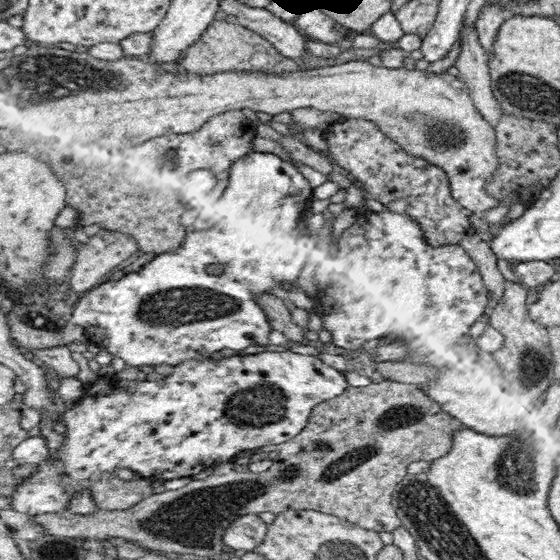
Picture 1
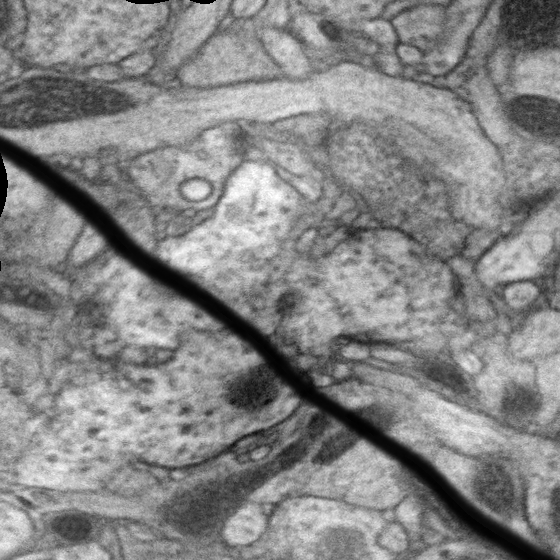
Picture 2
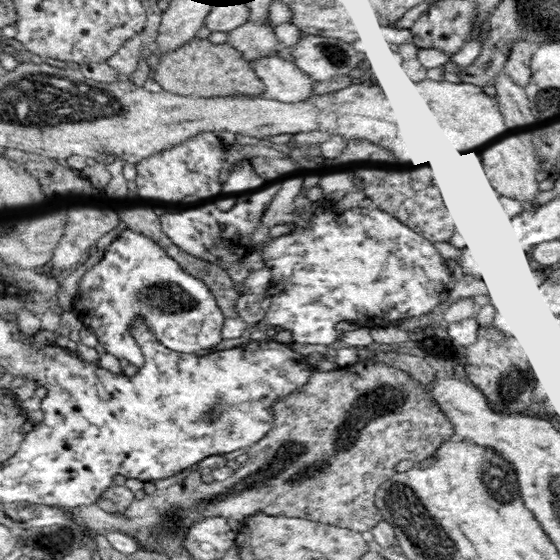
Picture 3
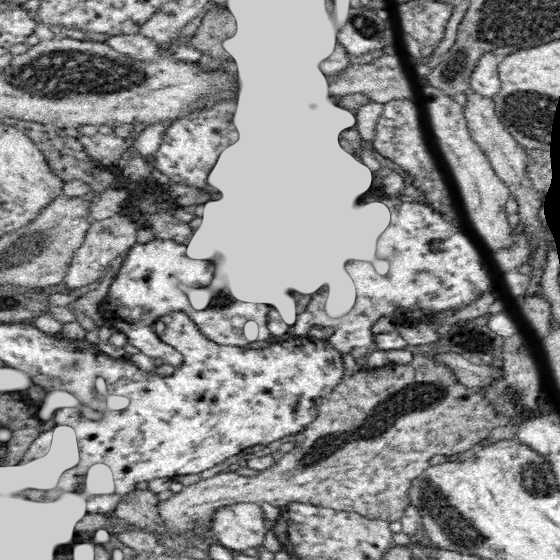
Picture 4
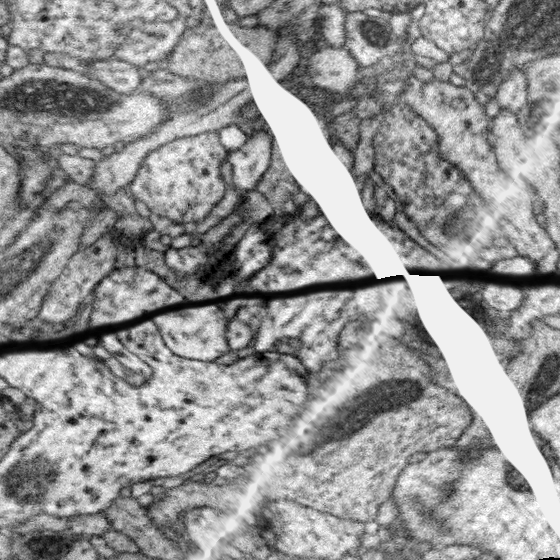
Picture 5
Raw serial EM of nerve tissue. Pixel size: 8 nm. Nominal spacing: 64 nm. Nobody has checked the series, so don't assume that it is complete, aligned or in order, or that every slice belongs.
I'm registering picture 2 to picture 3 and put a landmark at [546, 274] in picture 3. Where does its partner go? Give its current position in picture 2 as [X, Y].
[517, 320]

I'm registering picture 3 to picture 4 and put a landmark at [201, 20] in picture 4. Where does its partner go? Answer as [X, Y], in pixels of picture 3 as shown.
[158, 51]

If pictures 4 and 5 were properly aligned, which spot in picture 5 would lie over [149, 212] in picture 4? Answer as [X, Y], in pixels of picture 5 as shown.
[126, 240]

